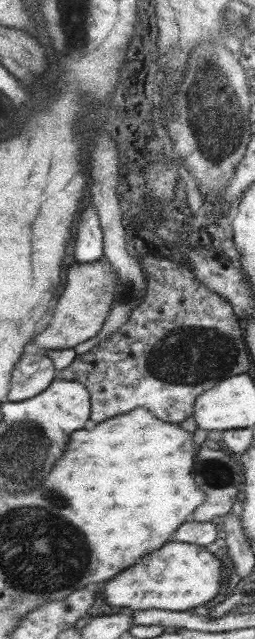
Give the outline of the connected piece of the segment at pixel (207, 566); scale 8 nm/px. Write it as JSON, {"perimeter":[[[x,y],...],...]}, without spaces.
{"perimeter":[[[167,541],[159,551],[151,551],[145,559],[139,559],[133,567],[127,567],[109,579],[103,587],[103,595],[109,607],[127,607],[125,612],[146,609],[187,611],[213,599],[221,587],[221,577],[221,563],[204,547]]]}

